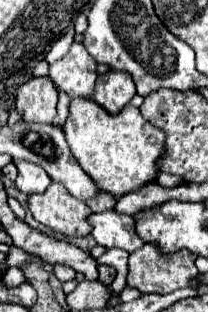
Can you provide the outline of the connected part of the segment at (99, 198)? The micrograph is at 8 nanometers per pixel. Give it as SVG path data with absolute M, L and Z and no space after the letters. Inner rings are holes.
M100 192L96 194L96 198L90 198L90 202L86 202L90 206L92 212L102 212L102 210L112 210L116 206L116 196L108 194L108 192Z

